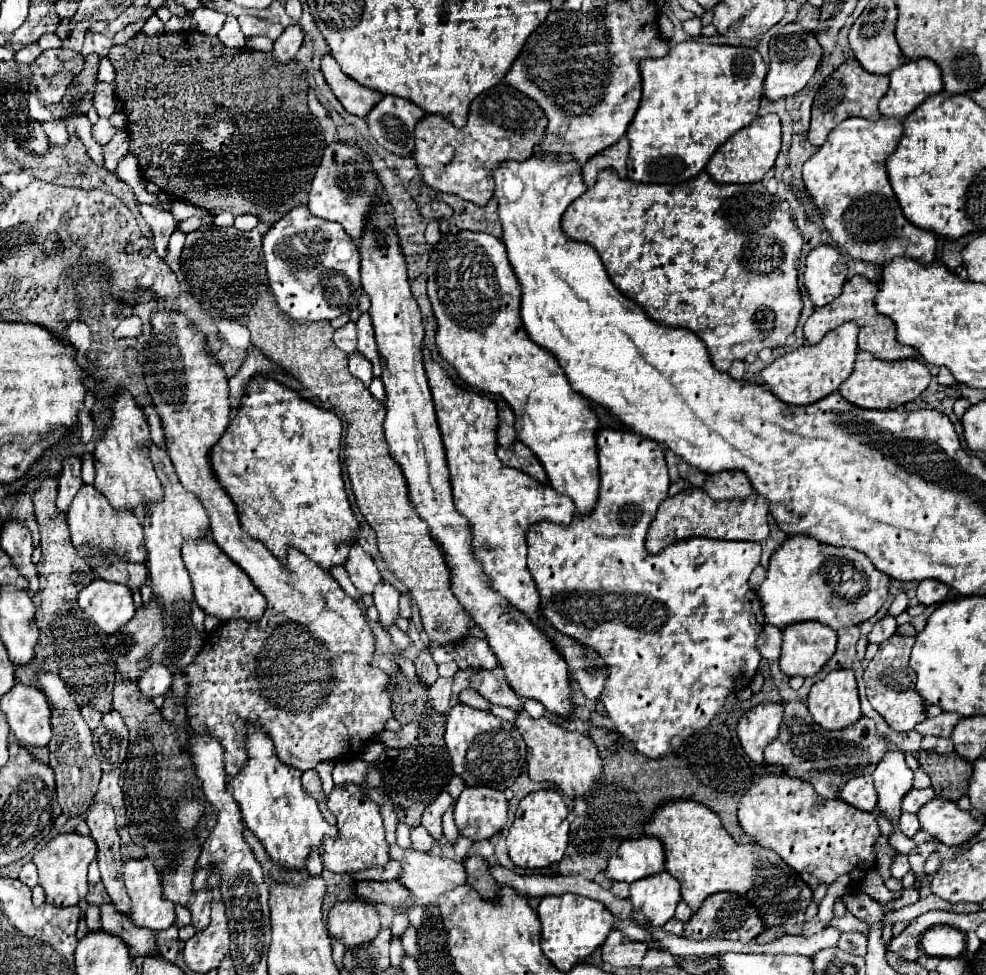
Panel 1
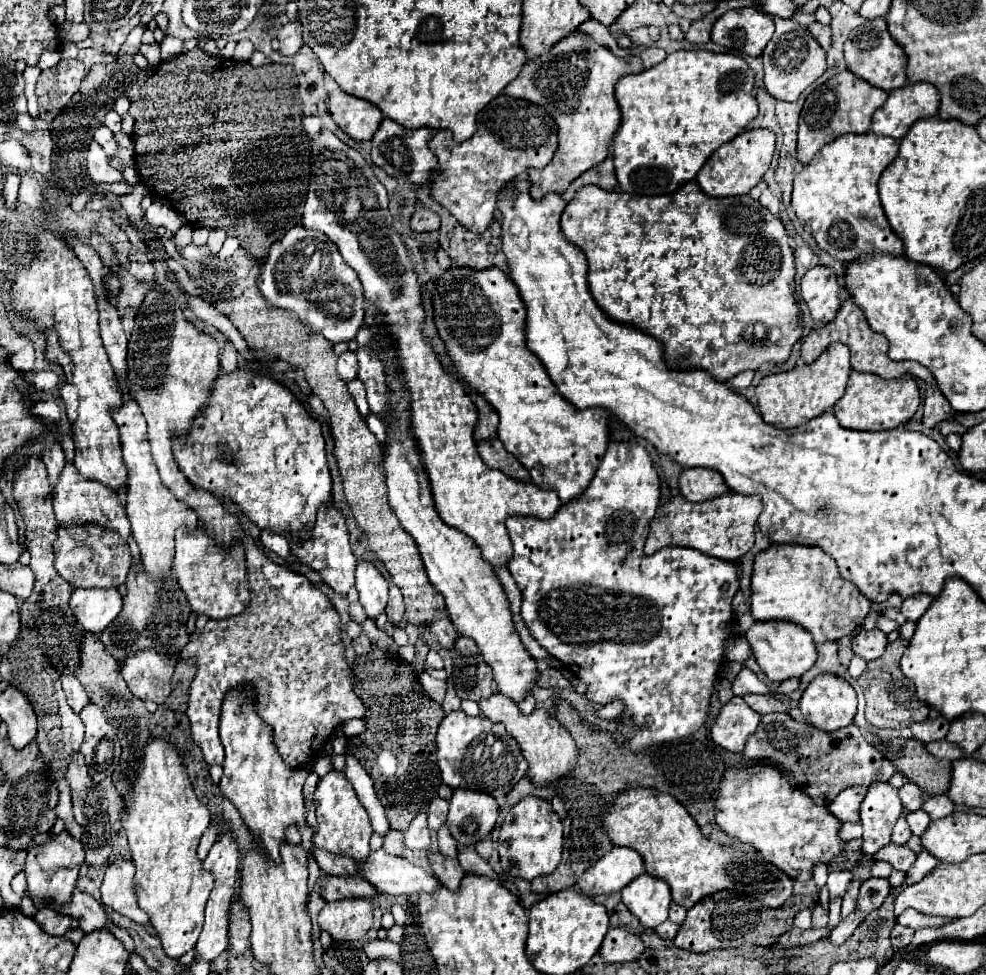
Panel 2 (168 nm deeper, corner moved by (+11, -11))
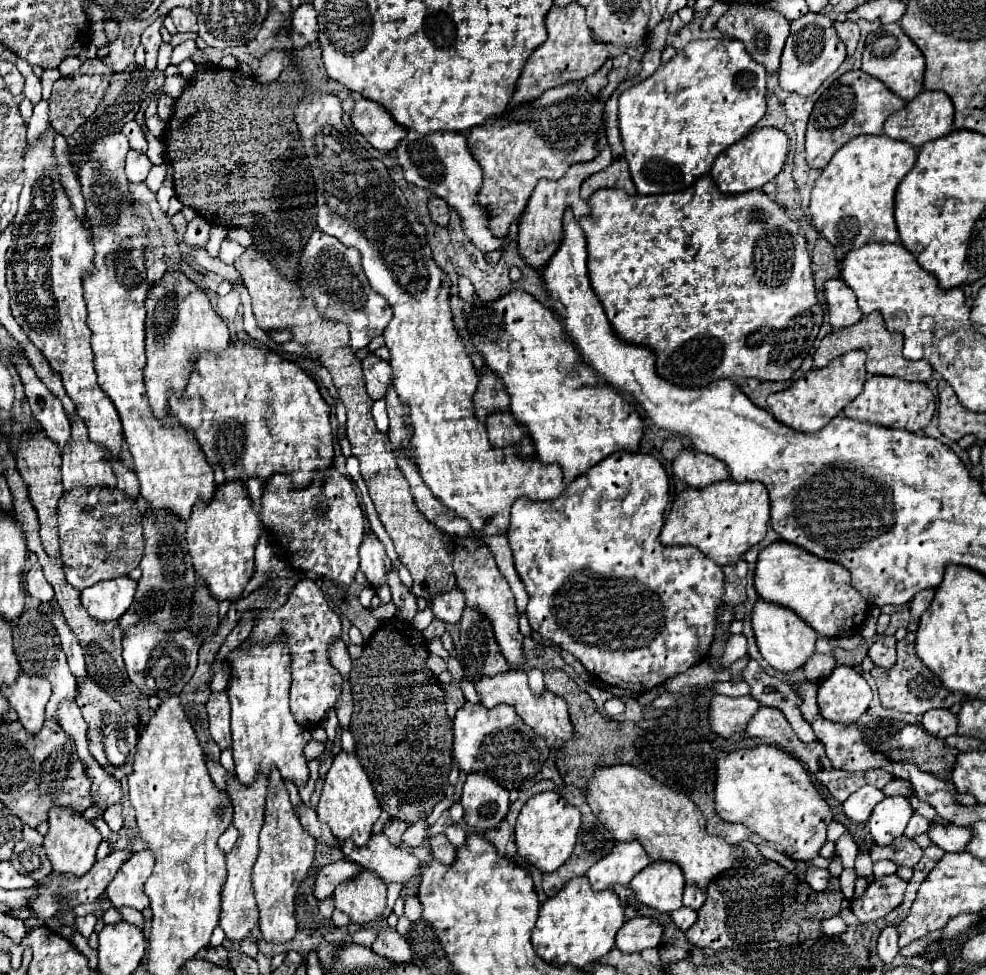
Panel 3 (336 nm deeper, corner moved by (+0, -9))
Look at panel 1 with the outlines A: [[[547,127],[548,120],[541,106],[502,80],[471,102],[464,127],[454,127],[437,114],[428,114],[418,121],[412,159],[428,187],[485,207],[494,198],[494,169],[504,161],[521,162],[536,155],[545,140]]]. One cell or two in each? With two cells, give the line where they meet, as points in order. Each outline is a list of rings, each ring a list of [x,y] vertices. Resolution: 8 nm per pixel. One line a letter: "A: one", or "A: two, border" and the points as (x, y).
A: one

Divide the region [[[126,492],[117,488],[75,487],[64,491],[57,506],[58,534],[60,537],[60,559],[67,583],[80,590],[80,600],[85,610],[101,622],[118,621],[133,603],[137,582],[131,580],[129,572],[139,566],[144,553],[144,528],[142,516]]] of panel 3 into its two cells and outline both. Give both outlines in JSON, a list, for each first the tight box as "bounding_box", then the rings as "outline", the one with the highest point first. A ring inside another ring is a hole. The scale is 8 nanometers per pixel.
[{"bounding_box":[57,487,144,591],"outline":[[[75,487],[64,491],[57,506],[60,559],[67,583],[83,591],[102,580],[128,576],[144,553],[142,516],[126,492],[117,488]]]},{"bounding_box":[80,576,137,622],"outline":[[[129,576],[102,580],[80,592],[85,610],[101,622],[118,621],[133,603],[137,582]]]}]

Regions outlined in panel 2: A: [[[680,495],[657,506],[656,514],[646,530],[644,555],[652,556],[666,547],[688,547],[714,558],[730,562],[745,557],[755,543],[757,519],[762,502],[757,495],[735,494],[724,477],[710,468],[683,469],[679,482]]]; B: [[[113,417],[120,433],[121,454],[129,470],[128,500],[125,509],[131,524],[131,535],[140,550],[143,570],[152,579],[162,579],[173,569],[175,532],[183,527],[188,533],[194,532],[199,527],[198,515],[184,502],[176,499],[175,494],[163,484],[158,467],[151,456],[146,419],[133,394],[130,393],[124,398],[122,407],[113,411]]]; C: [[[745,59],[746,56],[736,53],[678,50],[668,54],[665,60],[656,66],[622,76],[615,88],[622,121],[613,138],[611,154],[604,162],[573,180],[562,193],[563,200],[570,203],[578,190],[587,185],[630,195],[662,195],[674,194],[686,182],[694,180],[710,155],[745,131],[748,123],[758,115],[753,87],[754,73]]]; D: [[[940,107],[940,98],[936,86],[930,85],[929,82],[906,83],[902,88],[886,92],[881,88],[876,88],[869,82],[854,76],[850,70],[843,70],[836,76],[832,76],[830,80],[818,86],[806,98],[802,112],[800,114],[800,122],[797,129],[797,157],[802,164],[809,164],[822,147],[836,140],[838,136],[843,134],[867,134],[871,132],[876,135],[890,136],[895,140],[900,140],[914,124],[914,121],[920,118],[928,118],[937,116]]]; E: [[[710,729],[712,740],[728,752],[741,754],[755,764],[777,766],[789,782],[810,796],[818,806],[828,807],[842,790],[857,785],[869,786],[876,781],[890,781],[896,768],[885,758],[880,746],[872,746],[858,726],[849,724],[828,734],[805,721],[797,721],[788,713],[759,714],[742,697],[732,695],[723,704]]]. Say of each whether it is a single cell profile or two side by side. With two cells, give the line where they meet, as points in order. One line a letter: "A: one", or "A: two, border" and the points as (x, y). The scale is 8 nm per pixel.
A: two, border (730, 492), (728, 491), (722, 495), (699, 502), (690, 501), (680, 495)
B: one
C: two, border (611, 153), (614, 174), (619, 190)
D: two, border (888, 92), (886, 99), (871, 115), (871, 131)
E: two, border (762, 714), (757, 728), (746, 740), (743, 752)

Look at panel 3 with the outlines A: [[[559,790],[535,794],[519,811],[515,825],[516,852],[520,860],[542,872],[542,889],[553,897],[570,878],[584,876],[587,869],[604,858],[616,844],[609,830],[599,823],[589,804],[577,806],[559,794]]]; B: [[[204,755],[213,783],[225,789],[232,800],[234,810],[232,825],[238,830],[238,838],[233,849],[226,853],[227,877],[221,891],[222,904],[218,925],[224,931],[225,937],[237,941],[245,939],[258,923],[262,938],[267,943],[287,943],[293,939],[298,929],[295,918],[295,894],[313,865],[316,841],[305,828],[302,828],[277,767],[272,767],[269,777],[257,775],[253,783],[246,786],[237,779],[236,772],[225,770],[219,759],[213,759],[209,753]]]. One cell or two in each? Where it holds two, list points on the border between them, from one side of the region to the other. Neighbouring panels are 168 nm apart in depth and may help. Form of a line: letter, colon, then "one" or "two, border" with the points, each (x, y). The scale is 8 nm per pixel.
A: two, border (578, 806), (581, 820), (573, 851), (555, 871), (542, 873)
B: two, border (268, 777), (263, 822), (258, 836), (258, 852), (251, 873), (258, 922)

